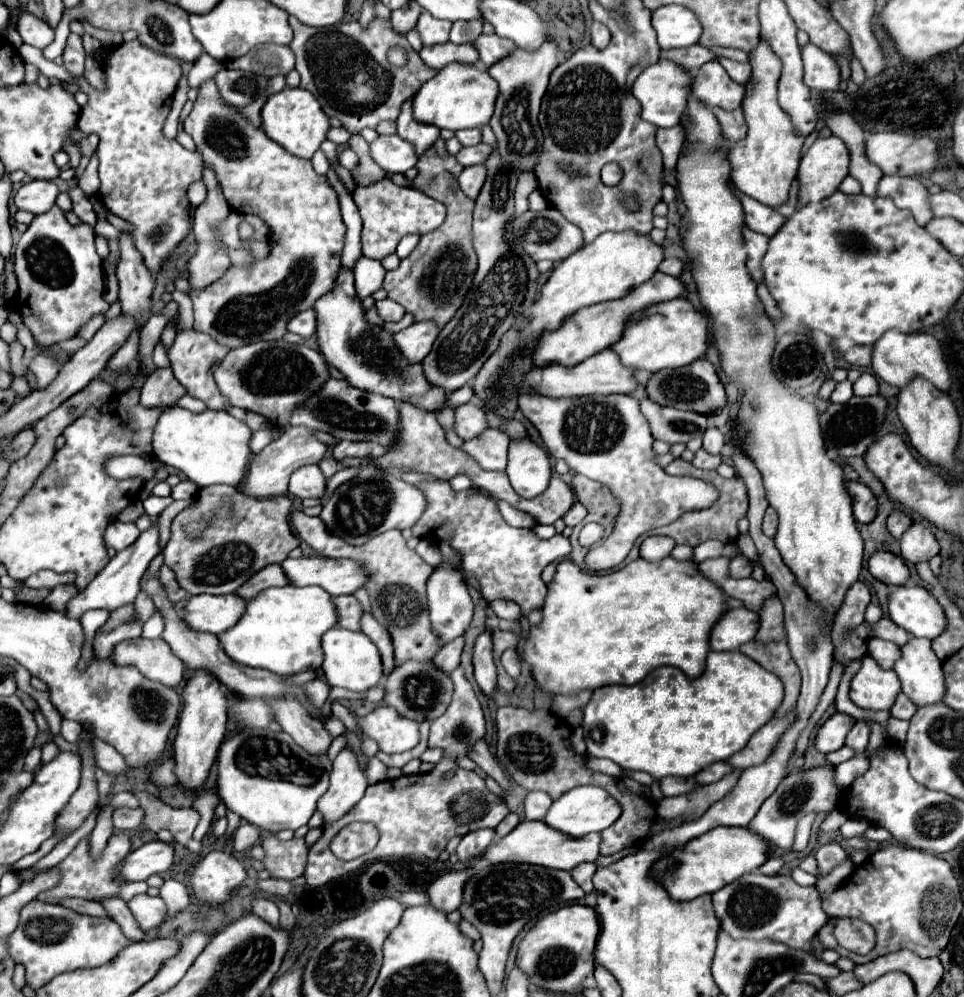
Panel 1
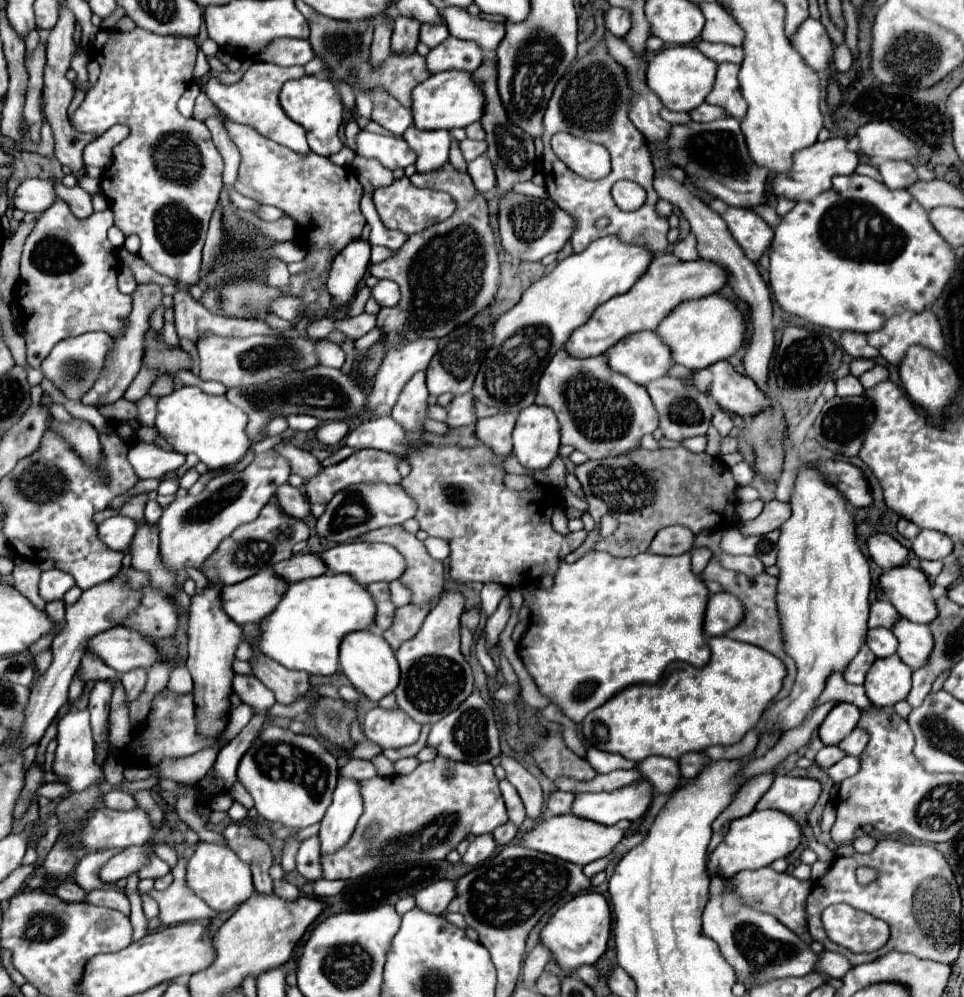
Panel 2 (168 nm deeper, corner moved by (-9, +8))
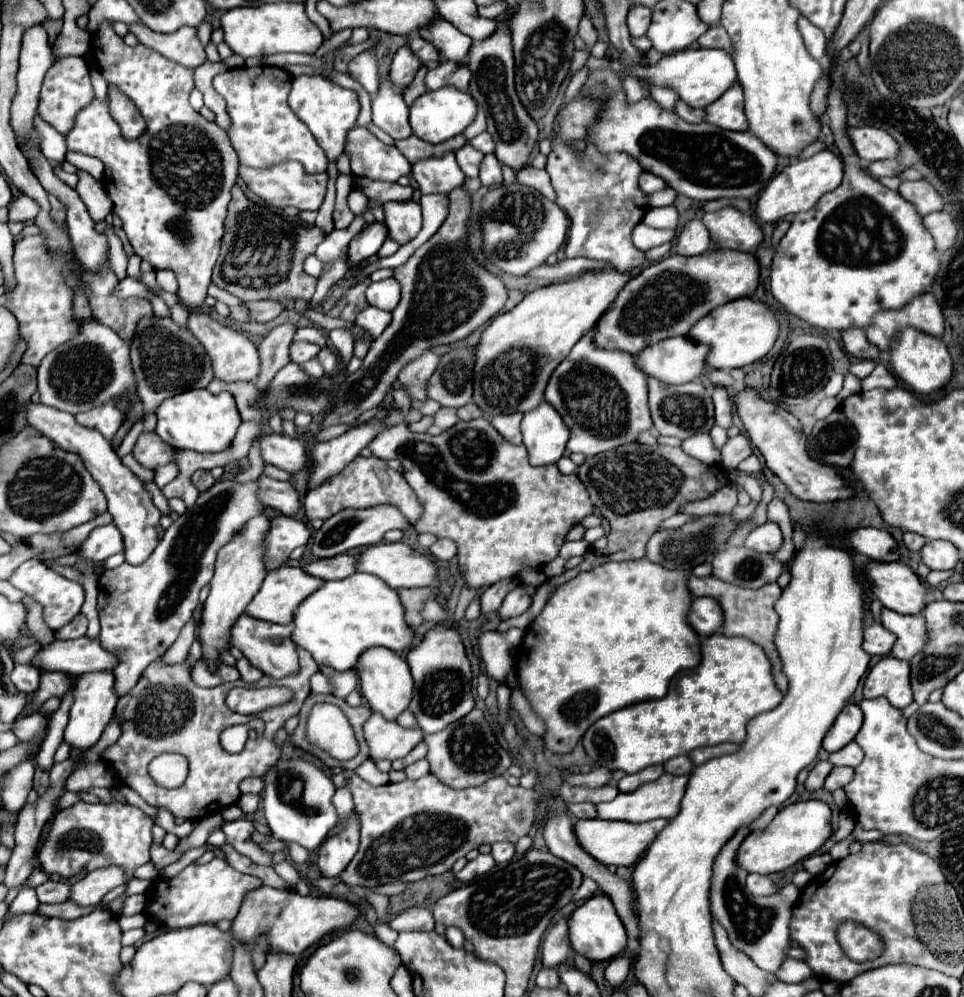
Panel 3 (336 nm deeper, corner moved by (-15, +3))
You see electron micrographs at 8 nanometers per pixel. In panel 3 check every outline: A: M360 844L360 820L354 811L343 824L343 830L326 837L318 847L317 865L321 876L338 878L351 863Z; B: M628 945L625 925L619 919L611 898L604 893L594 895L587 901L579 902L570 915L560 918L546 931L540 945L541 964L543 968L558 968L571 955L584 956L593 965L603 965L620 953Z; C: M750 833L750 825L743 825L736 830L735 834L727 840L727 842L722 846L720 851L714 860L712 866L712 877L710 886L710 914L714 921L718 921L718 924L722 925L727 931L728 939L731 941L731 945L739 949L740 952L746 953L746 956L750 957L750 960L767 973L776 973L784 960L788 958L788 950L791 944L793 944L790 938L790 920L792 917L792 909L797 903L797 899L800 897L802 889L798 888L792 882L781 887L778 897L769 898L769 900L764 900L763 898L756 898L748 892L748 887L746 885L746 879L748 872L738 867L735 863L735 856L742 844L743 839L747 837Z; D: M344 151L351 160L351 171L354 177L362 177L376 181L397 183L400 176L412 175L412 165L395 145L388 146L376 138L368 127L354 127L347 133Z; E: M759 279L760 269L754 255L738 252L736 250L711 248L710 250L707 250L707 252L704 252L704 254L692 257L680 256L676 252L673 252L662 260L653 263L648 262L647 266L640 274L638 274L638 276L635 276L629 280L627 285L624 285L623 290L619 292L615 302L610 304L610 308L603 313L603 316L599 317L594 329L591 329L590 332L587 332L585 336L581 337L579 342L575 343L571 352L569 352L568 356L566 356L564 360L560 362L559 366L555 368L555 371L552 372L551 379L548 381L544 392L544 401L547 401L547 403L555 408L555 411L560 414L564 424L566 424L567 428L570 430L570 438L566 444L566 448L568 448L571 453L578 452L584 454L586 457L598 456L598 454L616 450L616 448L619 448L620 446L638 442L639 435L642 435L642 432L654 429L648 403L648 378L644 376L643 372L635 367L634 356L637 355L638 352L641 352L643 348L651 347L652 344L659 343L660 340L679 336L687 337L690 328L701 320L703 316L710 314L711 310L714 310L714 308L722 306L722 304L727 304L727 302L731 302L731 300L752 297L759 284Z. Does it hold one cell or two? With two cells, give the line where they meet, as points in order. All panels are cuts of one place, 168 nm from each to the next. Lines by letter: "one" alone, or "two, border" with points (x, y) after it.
A: one
B: two, border (568, 916), (567, 939), (570, 950), (573, 953)
C: one
D: one
E: two, border (594, 329), (592, 339), (596, 347), (626, 351), (633, 357)

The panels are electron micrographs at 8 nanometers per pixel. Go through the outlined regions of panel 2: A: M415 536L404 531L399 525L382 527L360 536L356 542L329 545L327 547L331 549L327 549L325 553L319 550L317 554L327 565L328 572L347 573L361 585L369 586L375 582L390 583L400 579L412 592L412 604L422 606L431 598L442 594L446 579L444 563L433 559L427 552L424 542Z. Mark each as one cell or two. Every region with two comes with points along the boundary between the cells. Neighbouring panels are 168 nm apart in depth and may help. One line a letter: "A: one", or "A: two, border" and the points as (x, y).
A: two, border (358, 540), (387, 542), (390, 544), (405, 561), (405, 569), (400, 578)

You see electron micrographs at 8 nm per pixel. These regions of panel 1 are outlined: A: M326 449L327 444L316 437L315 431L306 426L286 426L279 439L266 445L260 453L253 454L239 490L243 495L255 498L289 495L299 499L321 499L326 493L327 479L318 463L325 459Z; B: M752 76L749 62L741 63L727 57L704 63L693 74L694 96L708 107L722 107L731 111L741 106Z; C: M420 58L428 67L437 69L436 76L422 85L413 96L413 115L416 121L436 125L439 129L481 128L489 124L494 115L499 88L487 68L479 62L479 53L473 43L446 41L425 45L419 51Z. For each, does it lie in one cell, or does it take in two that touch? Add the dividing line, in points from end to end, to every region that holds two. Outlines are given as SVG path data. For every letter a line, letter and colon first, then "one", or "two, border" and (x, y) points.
A: two, border (317, 464), (301, 466), (290, 476), (287, 488), (288, 494)
B: two, border (714, 60), (721, 64), (736, 83), (745, 86)
C: two, border (479, 63), (455, 61), (449, 62), (437, 70)

